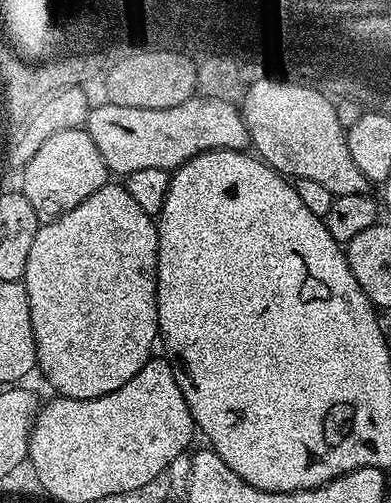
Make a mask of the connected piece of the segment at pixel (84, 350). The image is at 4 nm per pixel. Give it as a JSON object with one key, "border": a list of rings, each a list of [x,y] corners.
{"border":[[[108,183],[103,185],[97,191],[93,191],[93,195],[89,195],[89,199],[85,199],[81,203],[77,203],[77,207],[73,207],[73,211],[65,211],[65,215],[60,217],[52,217],[44,220],[40,224],[37,235],[33,235],[33,247],[29,247],[29,260],[25,263],[25,271],[23,272],[23,286],[27,292],[29,299],[29,319],[33,323],[33,335],[35,336],[35,360],[37,362],[38,372],[43,372],[43,377],[56,390],[54,391],[61,397],[72,397],[73,399],[97,399],[101,395],[109,395],[109,391],[117,391],[117,387],[121,387],[125,383],[129,383],[129,379],[133,379],[133,375],[137,375],[137,371],[141,371],[141,367],[145,367],[147,361],[152,360],[153,353],[151,348],[154,347],[155,341],[157,345],[157,338],[159,337],[159,320],[157,319],[157,303],[155,302],[155,280],[157,279],[157,267],[159,266],[159,230],[157,228],[157,221],[152,214],[141,211],[141,206],[133,200],[133,195],[129,195],[126,184]]]}

